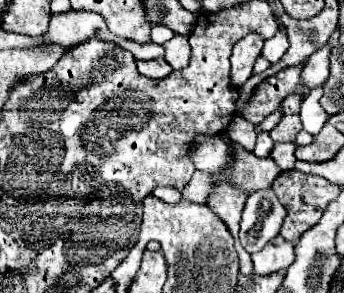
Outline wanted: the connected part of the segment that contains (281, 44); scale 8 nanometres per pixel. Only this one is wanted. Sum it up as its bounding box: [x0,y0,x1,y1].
[263,24,289,62]

